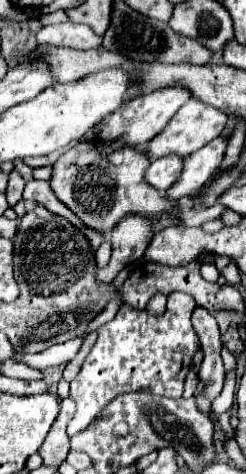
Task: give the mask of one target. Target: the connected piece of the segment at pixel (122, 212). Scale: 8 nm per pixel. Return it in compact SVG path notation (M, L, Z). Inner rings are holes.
M78 142L54 164L50 186L56 198L62 204L66 204L82 220L84 226L104 234L108 234L118 220L130 214L148 218L154 224L154 232L160 232L174 224L202 226L208 220L220 218L220 214L226 210L222 204L214 204L204 210L192 210L186 198L182 198L178 204L162 198L158 190L154 190L152 186L146 186L144 182L144 172L148 164L150 160L146 158L146 154L136 152L132 148L122 148L110 154L106 160L102 160L94 144ZM174 210L176 214L172 214Z

